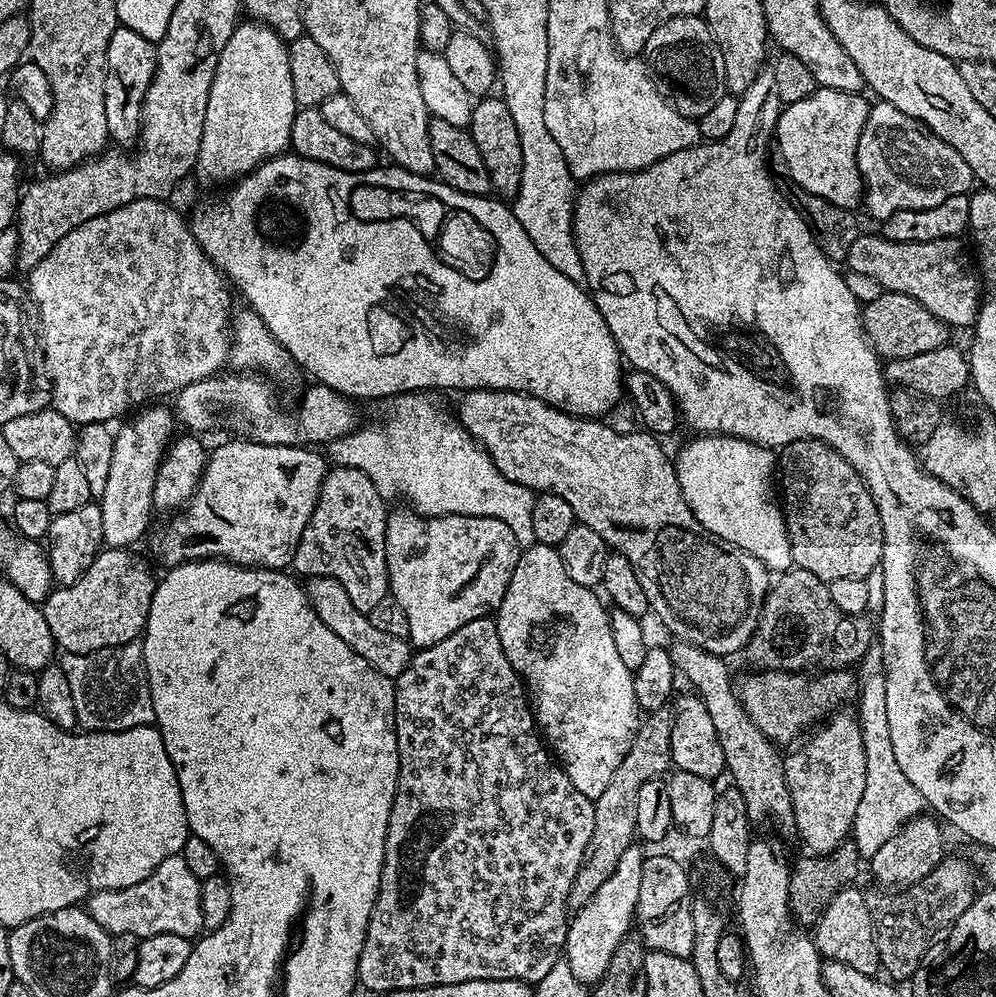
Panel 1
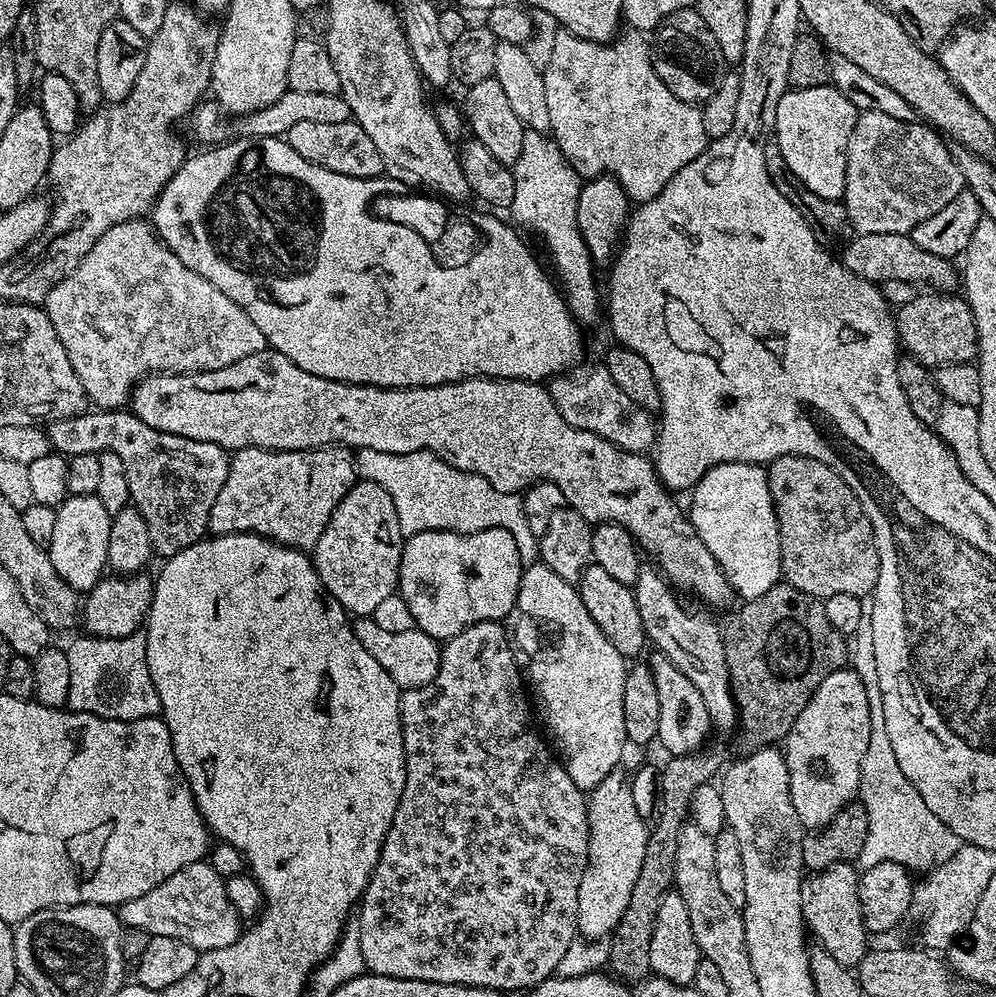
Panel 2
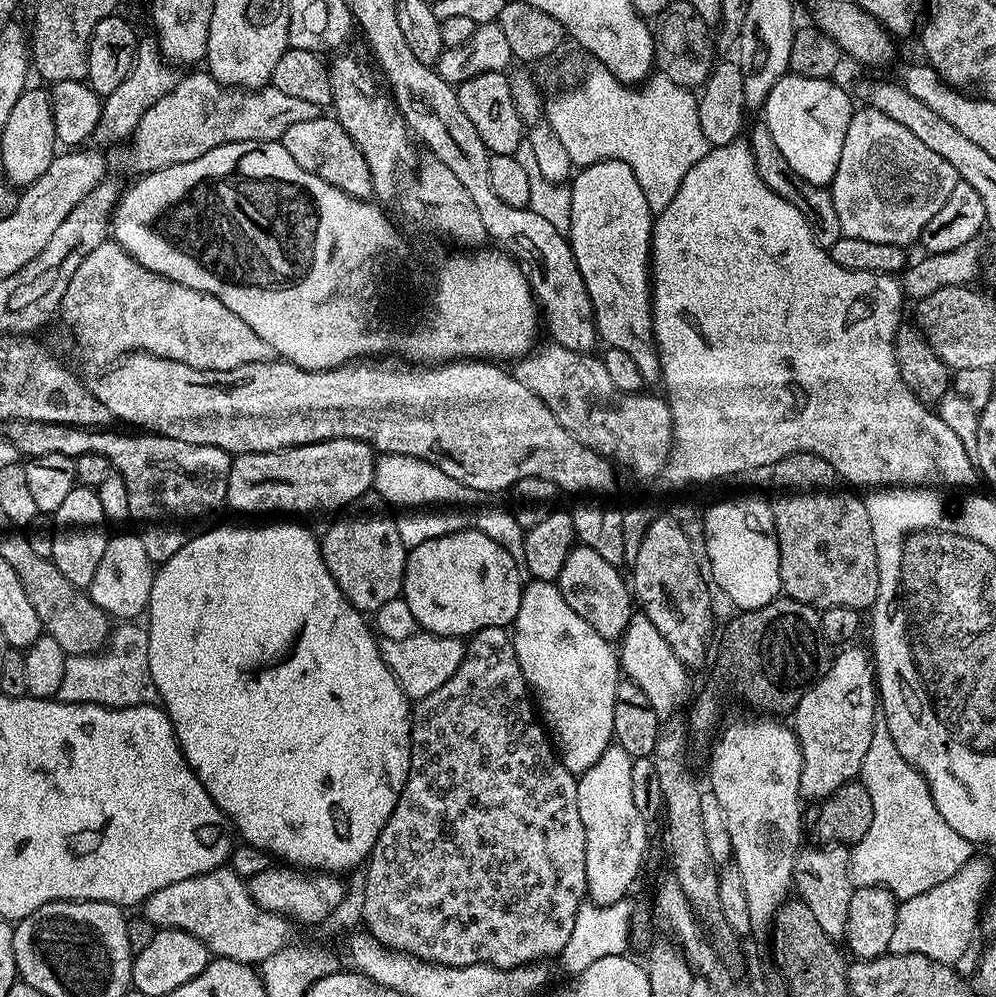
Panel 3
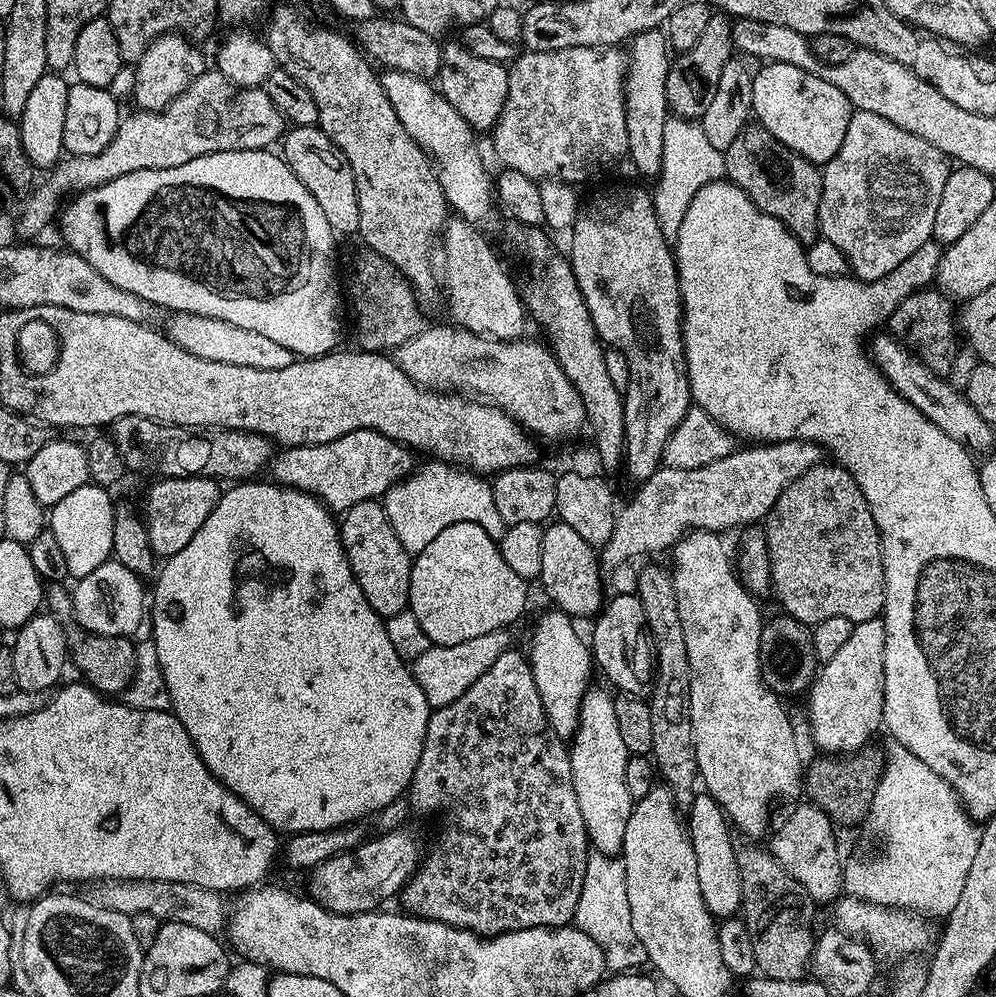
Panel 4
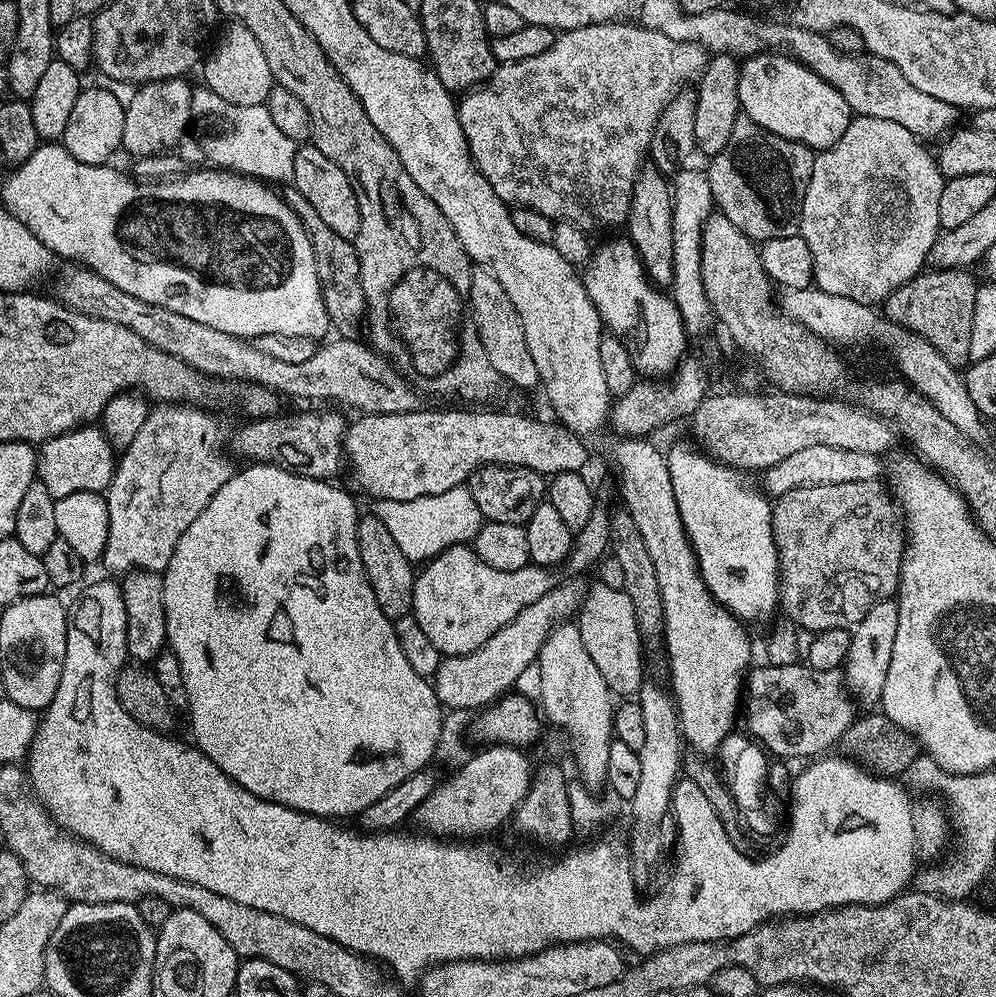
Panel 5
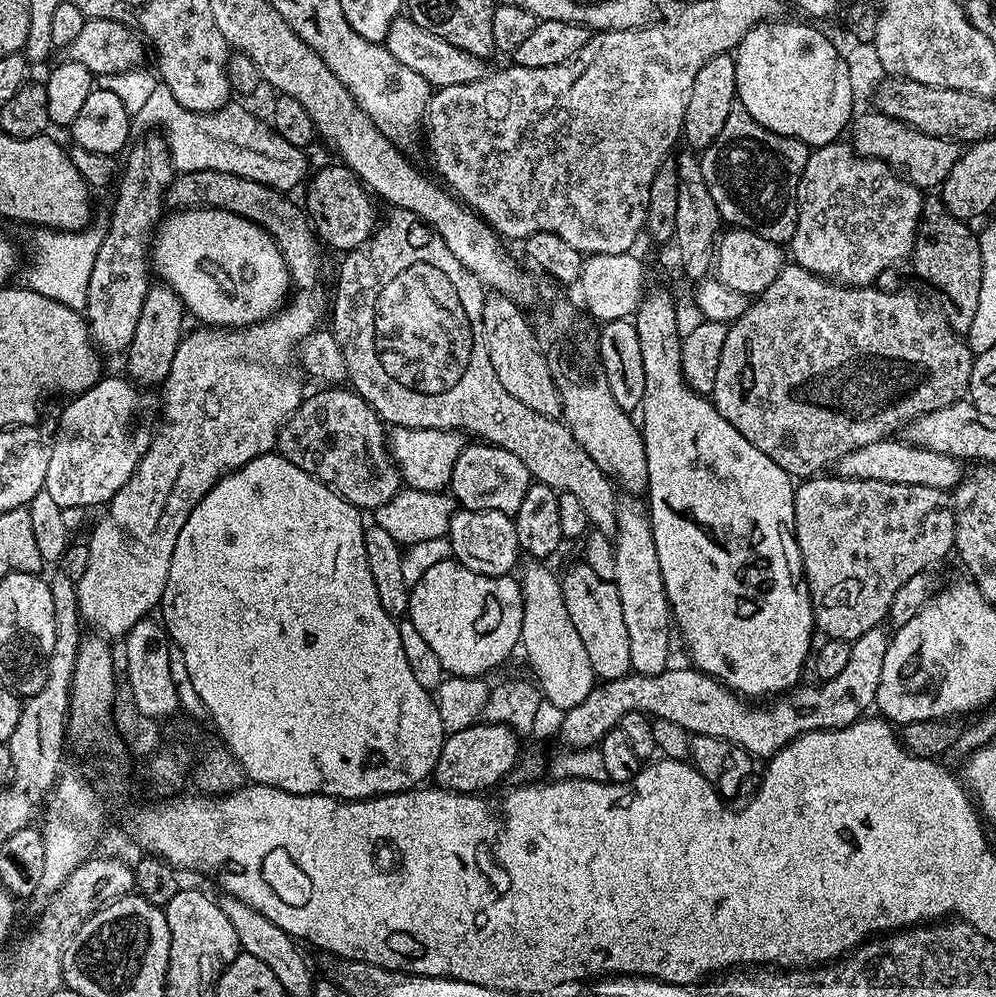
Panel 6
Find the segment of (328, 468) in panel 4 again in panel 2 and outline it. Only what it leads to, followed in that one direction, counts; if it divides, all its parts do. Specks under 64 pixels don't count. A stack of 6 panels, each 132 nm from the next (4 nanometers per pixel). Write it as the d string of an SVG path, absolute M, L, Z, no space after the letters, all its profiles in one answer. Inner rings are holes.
M336 446L302 452L278 452L271 448L242 448L233 451L228 462L226 480L218 490L216 501L210 506L207 531L212 536L233 536L236 532L263 536L286 549L315 548L337 502L354 483L354 460L347 454L347 451Z

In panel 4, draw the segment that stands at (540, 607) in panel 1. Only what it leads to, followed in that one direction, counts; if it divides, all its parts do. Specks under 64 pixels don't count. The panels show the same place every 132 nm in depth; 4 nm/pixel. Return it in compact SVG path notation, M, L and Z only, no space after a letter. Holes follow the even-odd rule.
M559 610L551 611L545 614L544 621L532 632L530 663L534 686L538 686L548 724L559 740L568 742L575 737L576 728L580 725L580 707L584 695L593 683L594 661L592 649L586 643L585 637L583 640L579 630L572 625L575 624L573 617Z

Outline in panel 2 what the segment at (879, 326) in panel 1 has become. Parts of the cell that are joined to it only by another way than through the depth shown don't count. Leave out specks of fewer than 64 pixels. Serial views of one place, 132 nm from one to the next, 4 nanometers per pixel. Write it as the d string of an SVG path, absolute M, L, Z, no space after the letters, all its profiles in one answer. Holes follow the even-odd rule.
M946 294L913 295L910 302L899 305L894 312L895 335L899 347L909 357L925 366L967 364L977 359L976 319L968 308L967 299Z

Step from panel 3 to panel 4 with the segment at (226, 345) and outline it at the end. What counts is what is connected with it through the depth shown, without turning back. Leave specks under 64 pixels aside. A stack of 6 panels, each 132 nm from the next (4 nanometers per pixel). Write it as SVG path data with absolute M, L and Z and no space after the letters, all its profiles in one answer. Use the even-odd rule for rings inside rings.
M177 312L171 319L172 325L166 328L170 339L182 346L182 350L210 362L254 366L254 370L282 370L298 359L296 353L286 350L286 346L265 338L263 334L258 334L258 330L242 330L242 326L234 326L234 322L199 316L193 312Z

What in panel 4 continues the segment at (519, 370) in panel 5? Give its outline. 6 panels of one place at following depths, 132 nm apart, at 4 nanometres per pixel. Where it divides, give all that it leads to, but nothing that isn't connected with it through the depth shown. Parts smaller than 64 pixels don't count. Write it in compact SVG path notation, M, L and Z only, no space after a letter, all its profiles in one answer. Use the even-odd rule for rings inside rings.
M452 218L445 223L442 229L442 240L444 236L444 288L448 296L448 312L453 316L455 323L459 327L466 329L467 332L474 332L479 336L486 336L489 340L518 340L525 335L524 332L524 320L526 321L526 309L524 307L524 302L522 299L521 289L518 284L512 281L512 276L510 273L504 269L504 264L502 261L496 257L496 252L494 249L488 245L487 240L484 238L483 234L479 232L477 225L471 220L461 220L459 218Z

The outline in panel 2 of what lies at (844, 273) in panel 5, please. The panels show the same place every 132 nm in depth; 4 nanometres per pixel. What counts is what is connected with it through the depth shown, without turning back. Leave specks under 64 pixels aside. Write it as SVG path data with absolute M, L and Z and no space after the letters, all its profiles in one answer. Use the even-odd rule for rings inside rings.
M860 112L848 147L846 190L842 201L844 209L848 211L849 225L857 233L908 234L918 222L930 218L930 214L938 214L946 202L966 188L962 170L947 146L931 127L923 123L890 118L890 114L881 112ZM880 140L886 142L892 158L898 154L898 160L904 160L906 164L910 162L910 170L922 174L886 172L888 182L884 184L884 172L880 172Z

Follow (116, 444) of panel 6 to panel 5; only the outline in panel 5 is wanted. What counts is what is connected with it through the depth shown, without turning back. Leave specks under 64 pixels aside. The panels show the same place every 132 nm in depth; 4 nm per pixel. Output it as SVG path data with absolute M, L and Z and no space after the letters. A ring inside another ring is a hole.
M81 426L64 432L39 445L36 458L36 480L50 490L56 500L78 491L103 493L116 471L117 453L103 431L96 426Z

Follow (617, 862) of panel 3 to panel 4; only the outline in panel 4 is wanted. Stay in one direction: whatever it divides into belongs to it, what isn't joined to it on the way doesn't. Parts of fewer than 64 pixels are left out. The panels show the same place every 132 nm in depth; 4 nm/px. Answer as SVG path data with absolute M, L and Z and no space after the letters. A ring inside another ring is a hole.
M589 687L580 707L580 725L569 747L571 758L571 781L574 790L580 793L578 810L582 810L582 822L586 822L589 845L603 855L619 857L624 850L626 838L626 822L630 822L630 814L634 801L630 798L630 790L626 790L626 762L630 753L626 750L626 742L622 742L622 733L618 731L618 718L614 715L614 696L607 687Z

